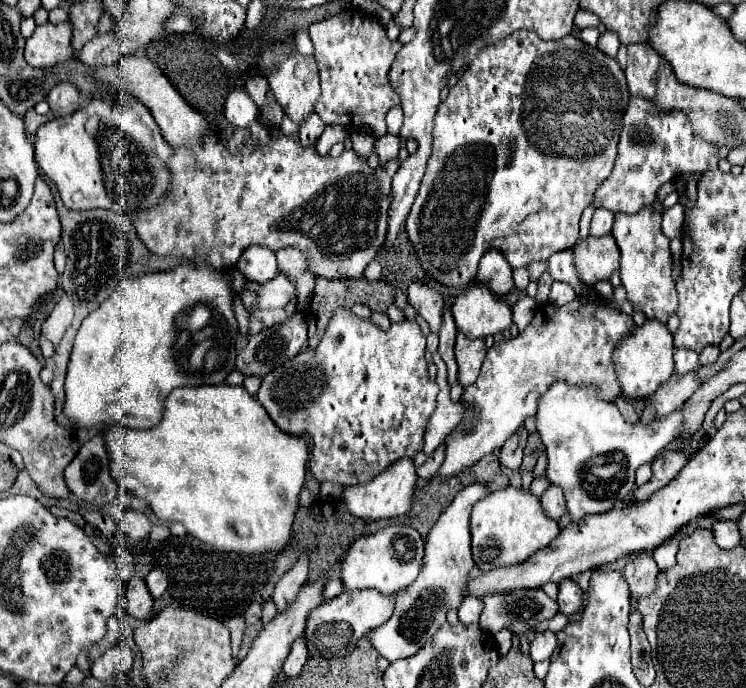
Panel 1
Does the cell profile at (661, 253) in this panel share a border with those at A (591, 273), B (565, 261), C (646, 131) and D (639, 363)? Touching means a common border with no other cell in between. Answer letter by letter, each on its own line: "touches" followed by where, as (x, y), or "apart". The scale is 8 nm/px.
A: touches (618, 249)
B: apart
C: touches (632, 213)
D: touches (656, 320)

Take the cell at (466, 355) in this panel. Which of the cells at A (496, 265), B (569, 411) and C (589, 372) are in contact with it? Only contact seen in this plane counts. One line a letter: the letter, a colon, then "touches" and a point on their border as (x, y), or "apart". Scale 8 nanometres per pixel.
A: apart
B: apart
C: touches (479, 372)

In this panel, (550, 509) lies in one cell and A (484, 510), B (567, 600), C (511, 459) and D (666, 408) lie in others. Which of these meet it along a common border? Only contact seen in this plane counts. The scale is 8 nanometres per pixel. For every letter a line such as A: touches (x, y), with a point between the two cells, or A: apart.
A: touches (544, 511)
B: apart
C: apart
D: apart

